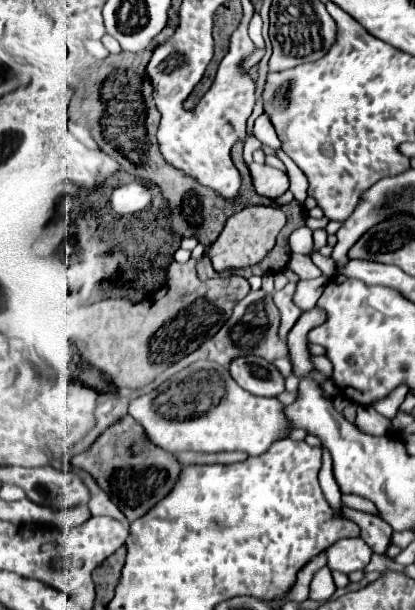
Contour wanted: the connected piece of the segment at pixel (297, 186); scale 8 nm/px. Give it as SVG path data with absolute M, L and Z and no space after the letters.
M282 150L276 151L276 156L285 164L287 174L290 179L290 191L294 195L294 199L299 203L303 203L308 197L308 180L304 173L296 166L291 158L289 158Z

